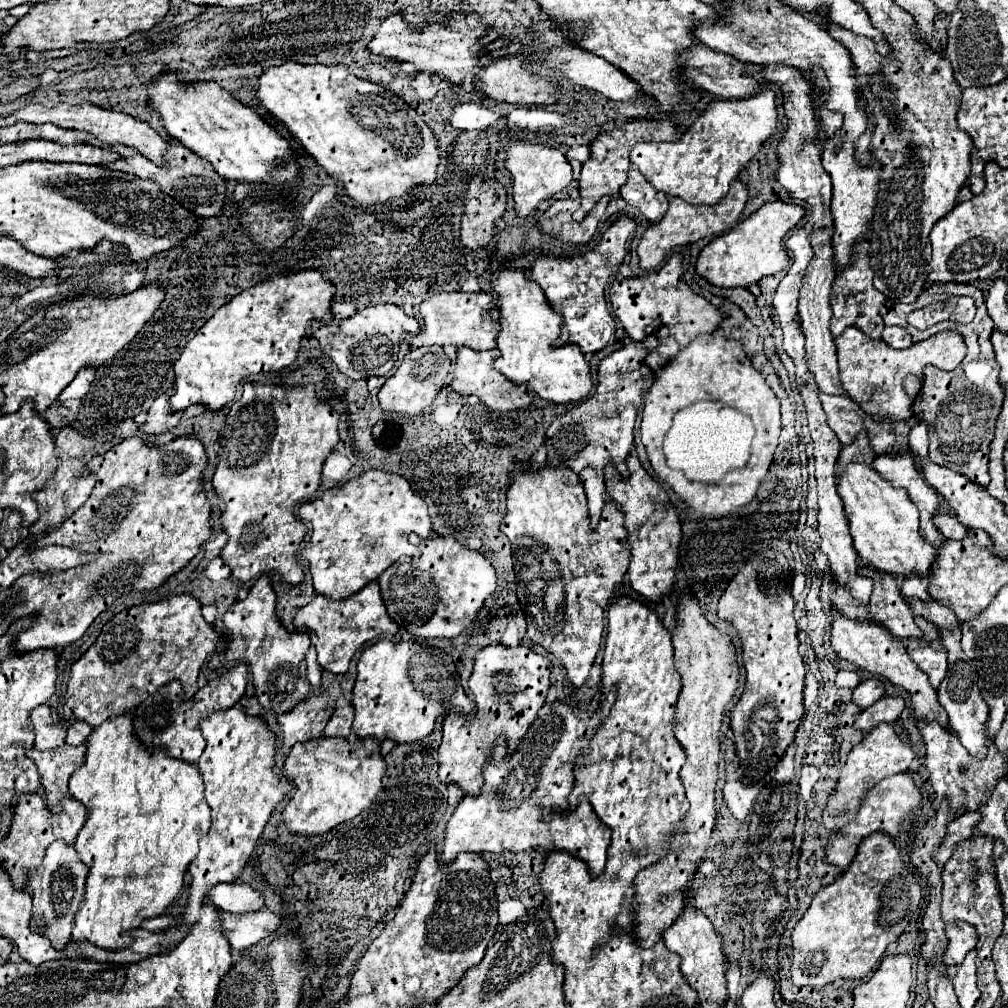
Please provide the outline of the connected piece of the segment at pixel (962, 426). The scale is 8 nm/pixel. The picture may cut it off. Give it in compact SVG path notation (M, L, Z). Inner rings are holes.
M931 284L925 288L913 304L901 304L893 300L885 300L881 306L881 316L887 326L903 326L914 342L920 342L943 330L957 330L965 338L967 356L965 360L953 370L945 372L933 365L925 368L923 388L917 394L913 402L913 414L929 424L929 460L941 466L947 466L963 476L969 476L969 480L987 486L989 474L987 474L987 462L989 462L989 444L993 440L995 420L1001 412L1003 404L1003 390L999 386L999 364L995 360L995 352L991 346L991 332L993 332L993 320L989 318L985 310L985 296L979 288L971 284ZM951 296L971 296L977 302L977 316L971 324L955 324L955 322L939 322L927 330L917 330L907 322L909 312L923 308L931 304L931 300L943 300Z

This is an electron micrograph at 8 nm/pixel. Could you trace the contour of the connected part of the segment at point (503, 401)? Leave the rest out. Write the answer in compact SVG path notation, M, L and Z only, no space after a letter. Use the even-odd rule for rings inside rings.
M461 348L457 352L457 360L455 360L455 370L453 370L453 380L451 380L451 388L457 394L475 394L481 404L493 412L511 412L511 410L519 410L519 408L527 408L533 400L533 394L525 390L525 386L517 386L511 384L501 372L497 372L493 368L491 362L491 352L475 352L471 348Z

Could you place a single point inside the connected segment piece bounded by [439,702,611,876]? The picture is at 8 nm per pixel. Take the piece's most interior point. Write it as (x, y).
(514, 811)

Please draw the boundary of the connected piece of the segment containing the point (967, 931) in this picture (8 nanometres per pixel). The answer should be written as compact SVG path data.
M957 922L957 924L945 924L945 934L947 934L947 948L945 948L945 966L951 964L961 964L967 956L969 950L975 948L977 944L977 932L971 924Z

